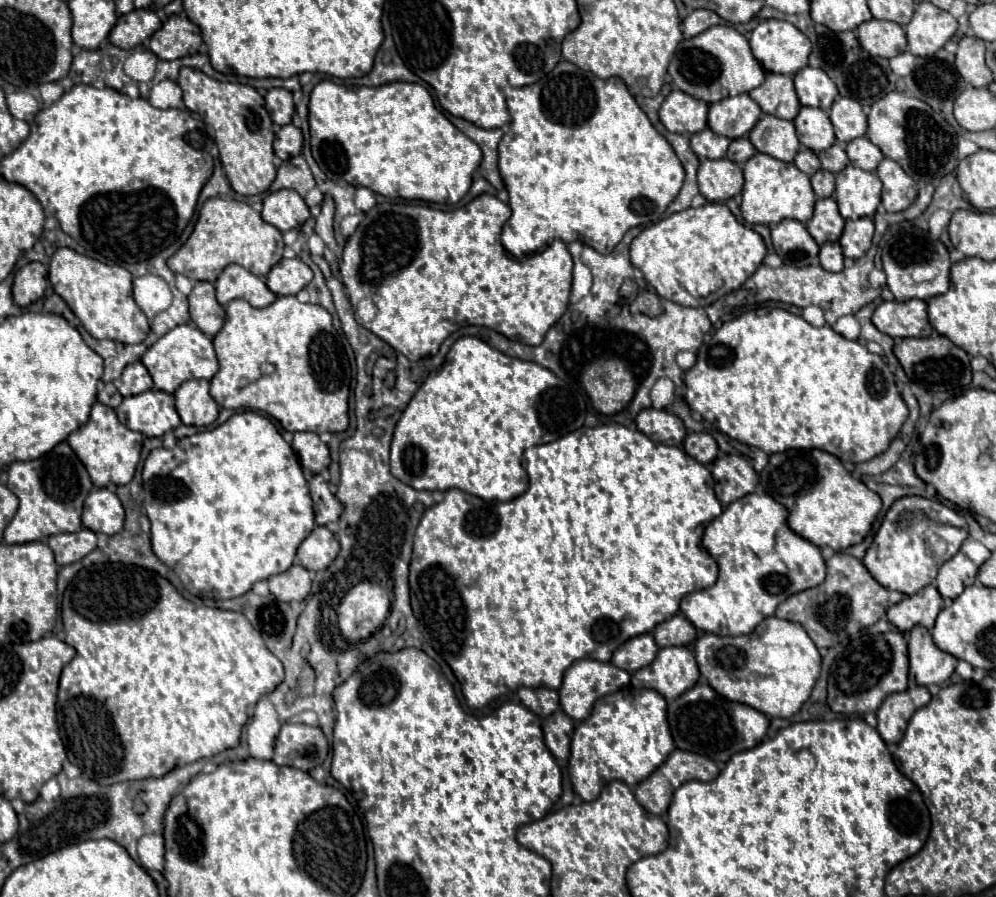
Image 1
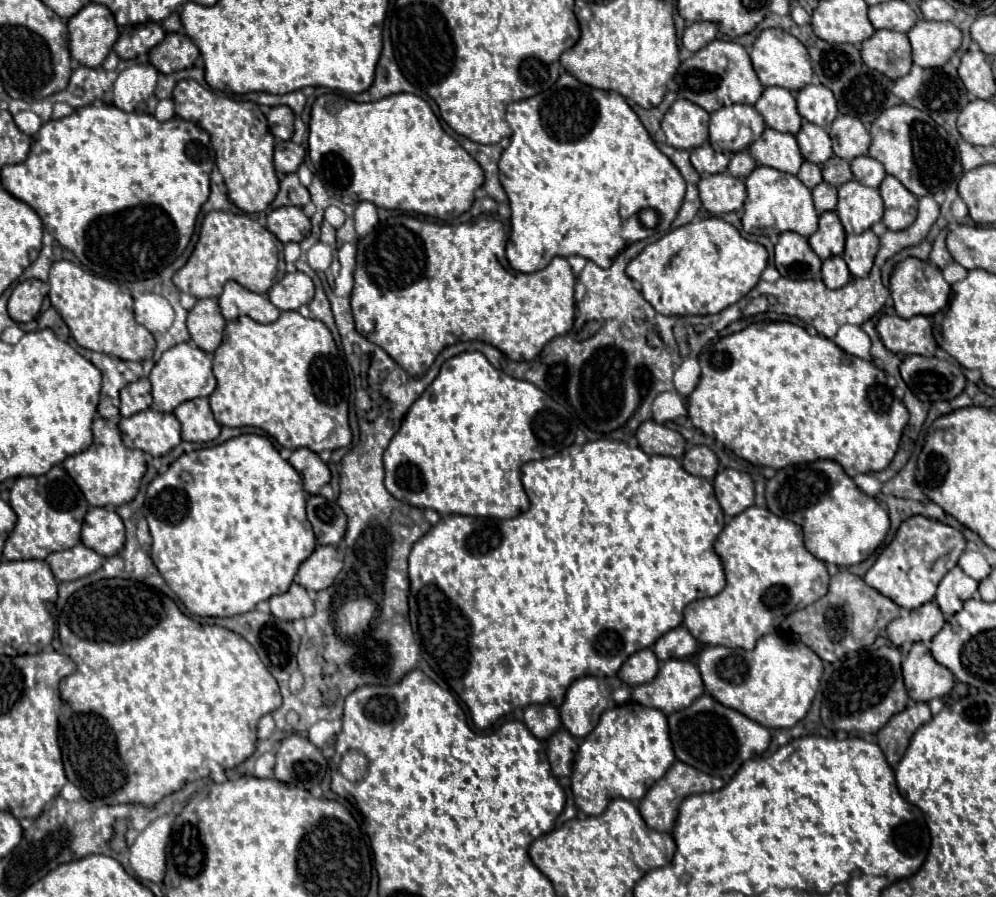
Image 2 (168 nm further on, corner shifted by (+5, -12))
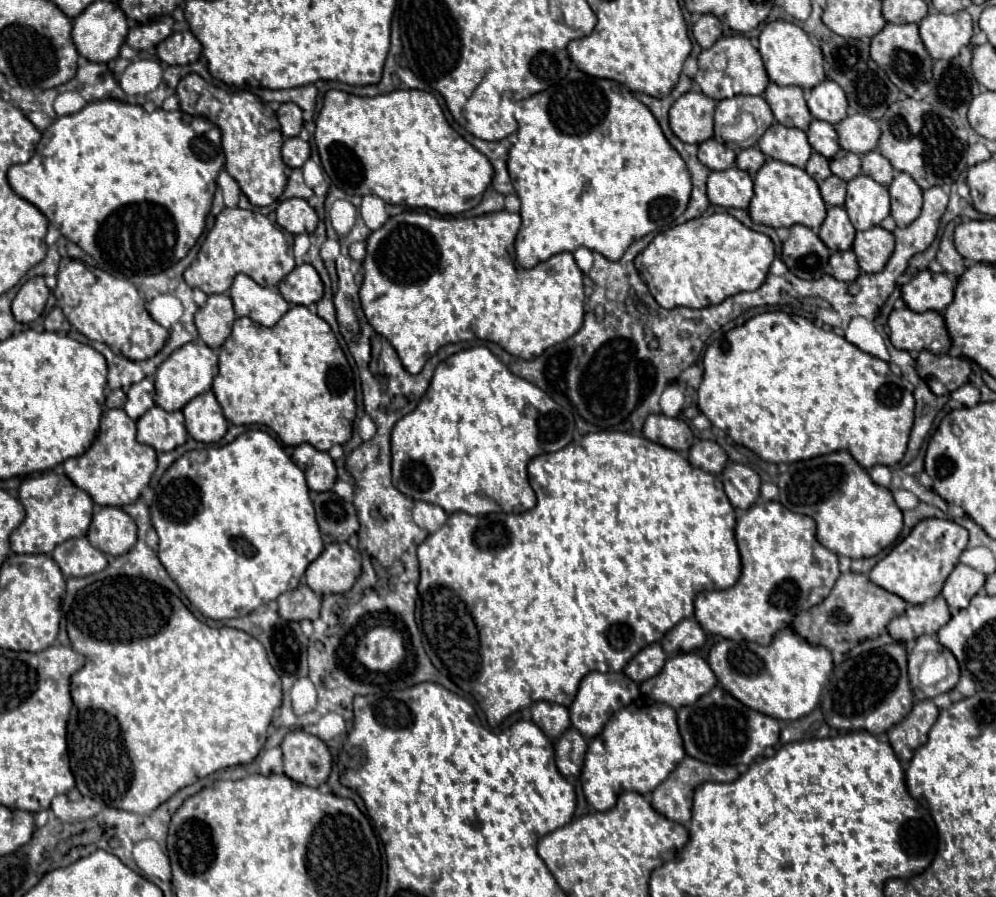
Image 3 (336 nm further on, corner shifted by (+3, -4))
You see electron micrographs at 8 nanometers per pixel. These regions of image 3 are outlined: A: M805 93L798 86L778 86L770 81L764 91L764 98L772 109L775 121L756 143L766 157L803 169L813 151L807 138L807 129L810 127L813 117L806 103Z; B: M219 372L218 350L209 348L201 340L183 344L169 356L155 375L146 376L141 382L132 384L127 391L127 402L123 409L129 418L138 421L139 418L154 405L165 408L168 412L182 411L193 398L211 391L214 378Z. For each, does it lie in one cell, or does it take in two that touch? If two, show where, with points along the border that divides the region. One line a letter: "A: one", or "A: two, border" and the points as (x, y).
A: two, border (775, 121), (777, 120), (786, 126), (799, 127), (806, 131)
B: two, border (155, 375), (154, 390), (155, 404)

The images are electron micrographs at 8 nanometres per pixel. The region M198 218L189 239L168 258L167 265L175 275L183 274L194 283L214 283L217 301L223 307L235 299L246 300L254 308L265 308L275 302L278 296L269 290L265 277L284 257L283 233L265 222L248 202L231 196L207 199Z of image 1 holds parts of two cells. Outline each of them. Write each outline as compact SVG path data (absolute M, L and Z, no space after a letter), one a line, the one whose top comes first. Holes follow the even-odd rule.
M231 196L209 198L199 212L197 223L185 244L167 261L168 267L177 274L196 282L216 282L229 264L239 264L255 276L267 277L271 268L284 257L283 233L263 220L246 201Z
M229 264L224 268L214 286L217 301L223 307L235 299L242 299L254 308L265 308L278 297L265 284L265 277L255 276L239 264Z

